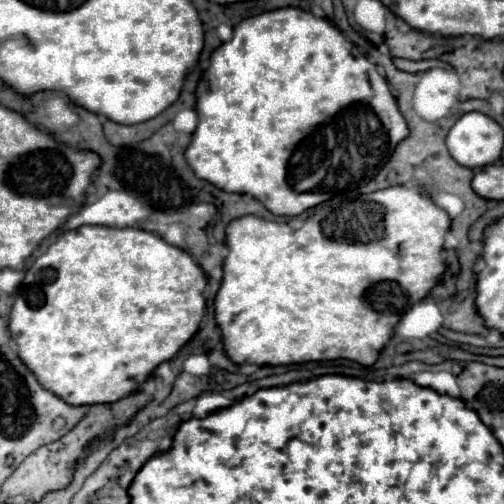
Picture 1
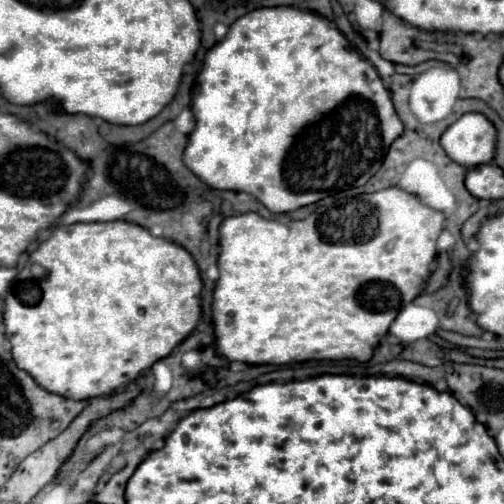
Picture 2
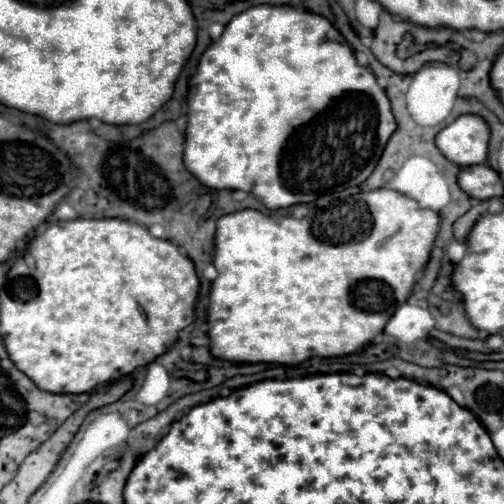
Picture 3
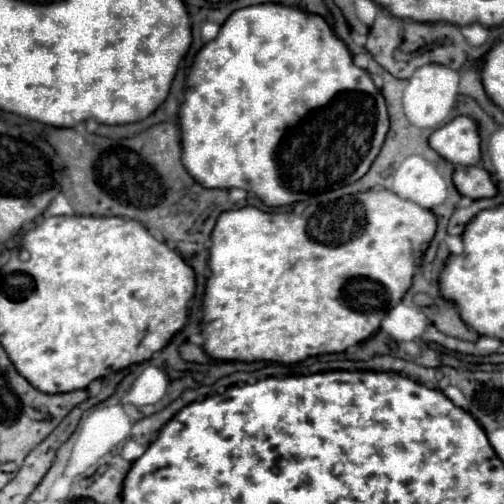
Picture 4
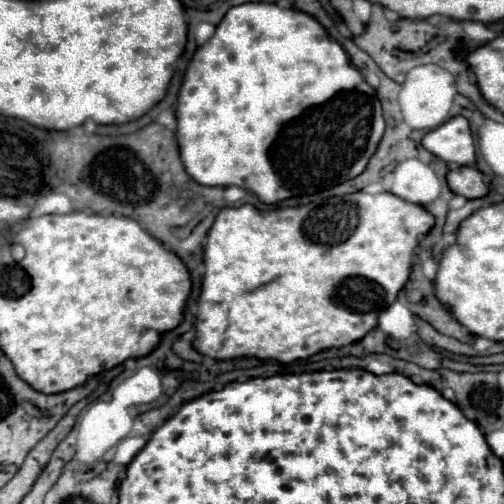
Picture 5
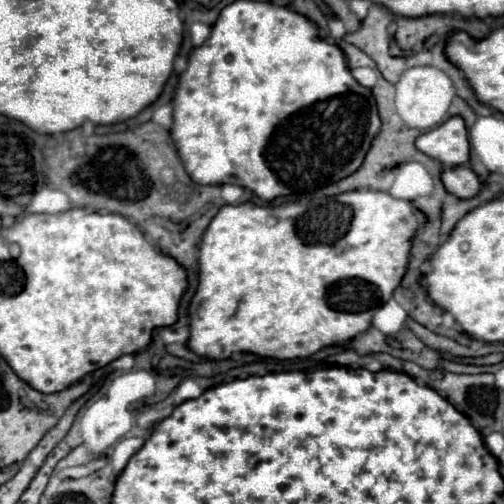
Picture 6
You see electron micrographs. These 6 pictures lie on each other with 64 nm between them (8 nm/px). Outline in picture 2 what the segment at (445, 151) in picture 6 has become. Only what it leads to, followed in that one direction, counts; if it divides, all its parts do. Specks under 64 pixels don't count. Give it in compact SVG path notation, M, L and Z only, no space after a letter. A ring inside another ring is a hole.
M468 112L442 134L440 144L456 164L472 168L494 160L496 138L496 126L484 114Z

